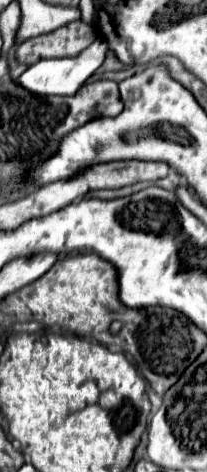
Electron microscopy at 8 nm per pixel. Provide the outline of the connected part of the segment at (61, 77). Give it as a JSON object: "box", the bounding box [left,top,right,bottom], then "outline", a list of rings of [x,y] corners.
{"box":[19,37,107,95],"outline":[[[97,37],[97,41],[91,47],[87,47],[83,53],[79,53],[77,57],[41,59],[39,63],[27,67],[27,71],[19,77],[19,83],[23,89],[27,89],[29,93],[35,93],[35,95],[73,95],[101,67],[105,53],[107,53],[107,43],[101,37]]]}

